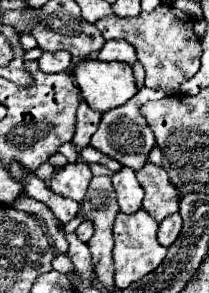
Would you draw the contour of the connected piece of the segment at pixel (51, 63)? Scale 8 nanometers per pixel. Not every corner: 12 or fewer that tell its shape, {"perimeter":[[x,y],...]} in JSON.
{"perimeter":[[43,52],[43,72],[63,72],[71,68],[71,54]]}

